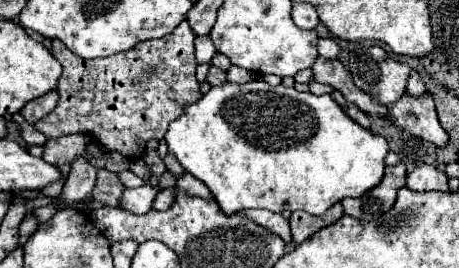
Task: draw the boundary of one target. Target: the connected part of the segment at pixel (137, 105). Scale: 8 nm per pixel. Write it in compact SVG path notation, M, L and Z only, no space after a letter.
M182 21L170 35L160 39L148 39L138 43L134 49L126 53L118 53L114 57L102 59L80 59L74 55L62 41L52 41L52 53L62 65L62 77L58 81L58 105L56 109L42 117L36 127L46 137L60 137L70 133L90 133L98 139L106 151L120 151L122 155L136 159L142 155L148 139L162 139L168 123L174 121L186 103L194 103L202 97L200 83L196 79L196 59L194 59L194 31L186 21Z

